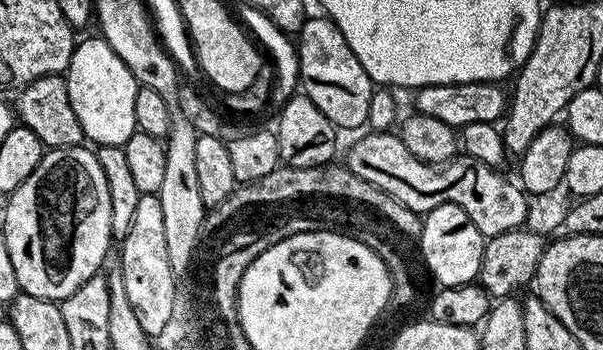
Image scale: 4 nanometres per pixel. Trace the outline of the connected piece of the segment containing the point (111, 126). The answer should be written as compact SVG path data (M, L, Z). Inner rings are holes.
M100 37L85 39L82 43L80 40L74 46L73 56L69 62L69 69L64 72L63 78L67 85L67 93L71 97L71 109L75 109L75 117L79 117L79 125L83 129L86 140L90 144L103 147L107 145L124 147L125 142L137 130L135 97L139 90L139 84L135 76L131 73L131 69L127 69L127 65L123 65L123 61L113 52L111 45L107 45L104 39Z

